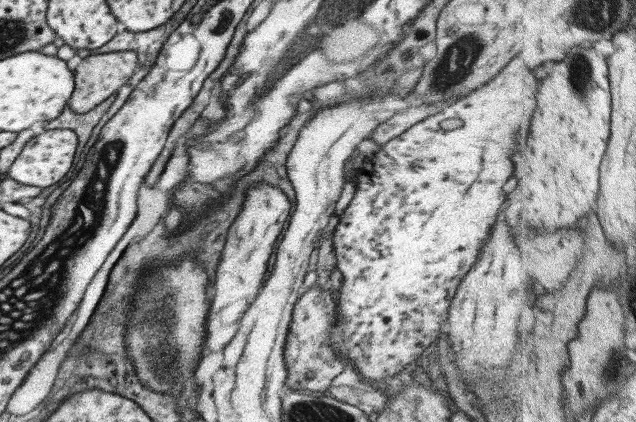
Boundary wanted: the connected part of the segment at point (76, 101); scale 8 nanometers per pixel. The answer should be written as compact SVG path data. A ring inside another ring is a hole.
M135 50L111 53L91 54L83 58L74 71L75 87L68 99L69 106L75 113L87 113L96 105L111 97L125 85L138 67L138 53Z

